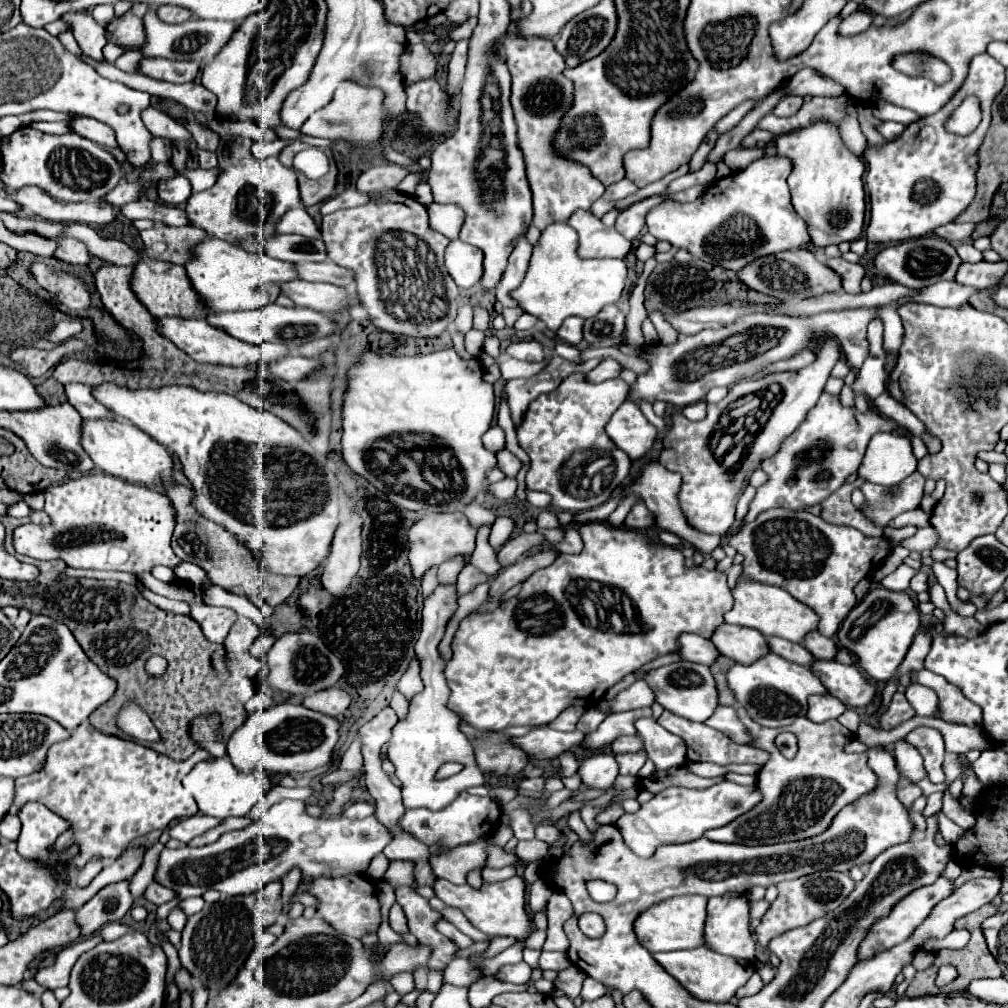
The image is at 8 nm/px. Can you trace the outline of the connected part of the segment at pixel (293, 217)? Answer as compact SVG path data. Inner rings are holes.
M294 208L294 210L286 212L286 216L282 216L282 220L278 220L276 232L278 234L302 234L308 238L320 236L318 226L314 224L314 220L308 216L308 212L304 208Z

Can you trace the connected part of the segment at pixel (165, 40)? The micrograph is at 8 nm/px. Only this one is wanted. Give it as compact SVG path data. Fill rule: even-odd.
M148 10L144 16L146 24L146 44L144 44L144 56L158 56L158 58L170 58L170 60L196 60L200 66L210 64L210 60L222 50L222 46L228 42L232 32L236 30L234 22L220 22L220 20L188 20L180 26L172 26L160 22L155 10Z

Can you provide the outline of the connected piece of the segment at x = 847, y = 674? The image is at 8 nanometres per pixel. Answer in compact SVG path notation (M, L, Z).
M816 660L810 666L828 688L832 696L846 704L846 708L864 708L874 696L874 688L860 674L858 666L846 666L836 660Z

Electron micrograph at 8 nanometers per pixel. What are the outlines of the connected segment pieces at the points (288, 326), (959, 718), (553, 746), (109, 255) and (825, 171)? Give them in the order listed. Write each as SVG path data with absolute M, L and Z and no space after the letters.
M266 304L258 310L238 310L238 312L210 312L206 316L214 328L222 328L230 332L230 336L238 340L246 340L246 344L264 344L264 342L278 342L290 348L296 348L308 340L324 338L334 334L334 320L322 312L314 312L308 308L284 308L278 304Z
M926 668L918 672L916 680L918 680L918 684L932 688L936 692L939 706L938 716L944 722L982 730L982 710L976 704L972 704L970 700L966 700L962 696L962 692L958 692L958 688L954 688L952 684L942 680L942 676L938 676Z
M536 728L536 730L528 732L526 736L514 740L514 744L518 744L522 750L526 750L530 754L530 758L538 758L538 760L558 758L564 750L568 750L580 742L582 742L580 732L558 732L552 728Z
M70 224L68 234L82 240L88 246L90 256L98 256L100 260L108 264L118 264L118 266L130 266L138 260L138 252L130 248L128 244L120 240L104 240L96 234L94 228L88 224Z
M816 122L808 128L778 136L774 144L780 156L788 156L794 162L794 170L788 176L792 206L806 222L812 244L816 248L826 248L860 238L864 224L864 162L842 144L838 126Z

